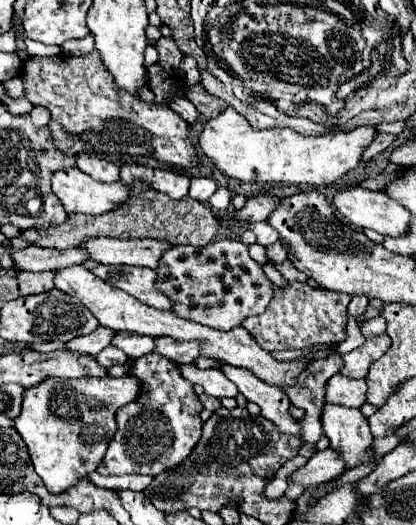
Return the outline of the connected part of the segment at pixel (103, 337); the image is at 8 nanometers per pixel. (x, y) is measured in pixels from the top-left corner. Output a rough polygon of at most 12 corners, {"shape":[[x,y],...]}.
{"shape":[[98,326],[88,336],[70,340],[66,348],[96,356],[116,332]]}

